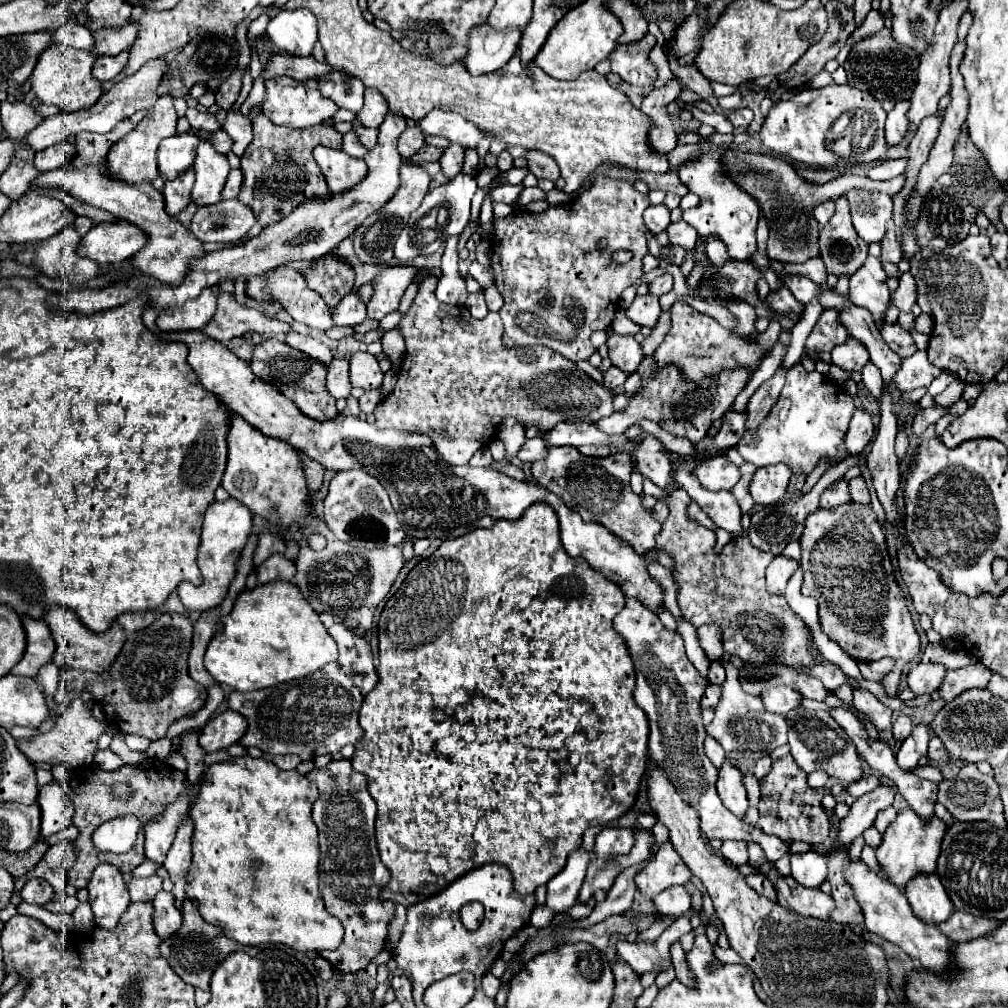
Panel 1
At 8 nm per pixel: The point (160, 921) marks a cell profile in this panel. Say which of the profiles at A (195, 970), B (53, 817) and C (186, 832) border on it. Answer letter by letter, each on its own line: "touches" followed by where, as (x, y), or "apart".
A: touches (179, 926)
B: apart
C: touches (175, 902)

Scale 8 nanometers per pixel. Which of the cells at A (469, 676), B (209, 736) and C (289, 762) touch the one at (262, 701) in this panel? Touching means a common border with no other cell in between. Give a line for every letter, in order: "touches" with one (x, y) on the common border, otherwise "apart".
A: touches (360, 707)
B: touches (244, 718)
C: touches (290, 753)

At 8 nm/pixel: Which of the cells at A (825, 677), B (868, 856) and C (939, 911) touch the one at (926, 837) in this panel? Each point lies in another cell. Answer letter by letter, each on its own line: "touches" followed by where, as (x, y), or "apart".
A: apart
B: touches (878, 862)
C: touches (915, 876)

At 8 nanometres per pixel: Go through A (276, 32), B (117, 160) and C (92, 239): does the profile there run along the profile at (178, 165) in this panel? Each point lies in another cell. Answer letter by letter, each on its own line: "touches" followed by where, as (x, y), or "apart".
A: apart
B: touches (157, 150)
C: apart

